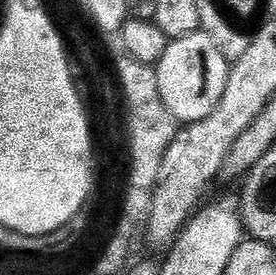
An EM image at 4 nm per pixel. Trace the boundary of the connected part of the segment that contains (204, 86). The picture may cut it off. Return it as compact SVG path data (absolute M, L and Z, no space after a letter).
M179 37L174 38L165 50L167 86L161 95L165 106L176 118L178 115L185 125L192 125L212 115L220 105L225 89L229 86L231 63L218 47L205 47L209 55L185 55L185 51L197 51L197 47L193 47L193 43L185 43L185 47L181 47Z

